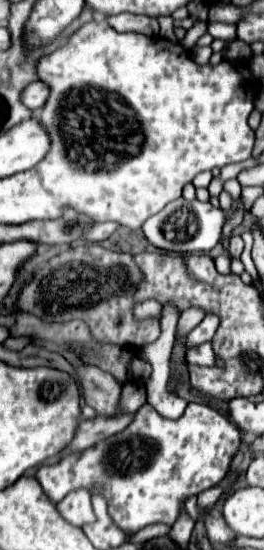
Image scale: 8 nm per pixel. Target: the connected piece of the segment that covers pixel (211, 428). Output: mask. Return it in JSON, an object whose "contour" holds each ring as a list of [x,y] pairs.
{"contour":[[[144,404],[126,430],[98,442],[94,448],[40,466],[36,480],[54,504],[70,490],[82,486],[92,490],[100,484],[106,490],[104,496],[114,524],[124,532],[138,532],[154,522],[172,526],[180,502],[222,482],[238,446],[238,428],[206,404],[188,404],[178,420],[162,418],[150,404]]]}

